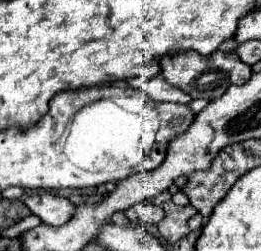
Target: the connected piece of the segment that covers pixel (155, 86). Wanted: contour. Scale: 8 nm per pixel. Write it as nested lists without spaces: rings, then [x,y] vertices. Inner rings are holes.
[[[135,77],[135,79],[131,79],[131,85],[137,87],[137,89],[141,89],[143,93],[151,95],[157,101],[171,101],[171,103],[185,103],[185,105],[193,101],[187,93],[183,93],[177,87],[173,87],[171,83],[167,83],[161,77],[153,77],[149,81],[145,81],[141,77]]]

